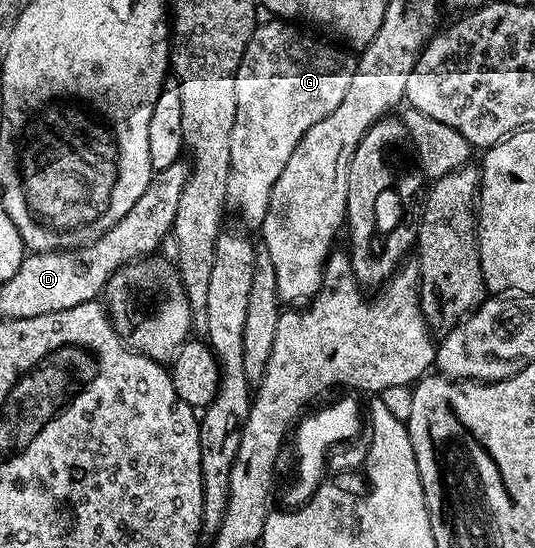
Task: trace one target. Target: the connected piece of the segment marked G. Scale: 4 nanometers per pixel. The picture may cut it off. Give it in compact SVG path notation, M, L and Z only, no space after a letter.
M285 20L262 21L253 31L251 40L243 52L243 60L239 64L239 72L235 76L235 128L231 128L231 172L227 176L227 202L241 213L247 225L260 228L267 216L267 208L271 200L271 188L275 188L275 180L279 172L283 172L283 164L291 160L291 152L295 152L295 144L303 140L307 128L319 124L343 101L347 87L351 85L354 63L341 50L296 30L296 25Z

